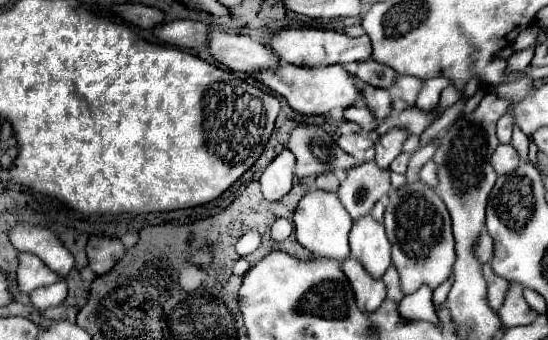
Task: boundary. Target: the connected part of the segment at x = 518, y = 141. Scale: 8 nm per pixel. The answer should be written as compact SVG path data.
M515 126L513 128L513 140L511 140L511 144L517 148L517 152L519 152L519 156L521 156L521 160L523 162L527 162L527 148L529 148L529 138L519 130L519 126Z

